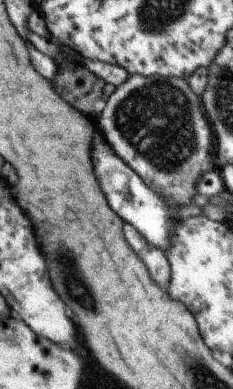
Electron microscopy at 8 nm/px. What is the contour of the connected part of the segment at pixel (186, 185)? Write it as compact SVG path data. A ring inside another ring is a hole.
M129 74L113 92L105 95L103 110L97 114L100 134L114 152L147 183L150 190L160 194L166 202L176 206L189 206L196 195L195 184L205 172L217 171L213 133L201 106L185 79L166 76L140 76Z

